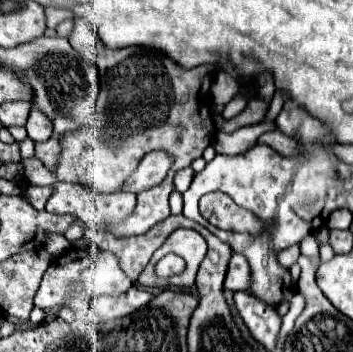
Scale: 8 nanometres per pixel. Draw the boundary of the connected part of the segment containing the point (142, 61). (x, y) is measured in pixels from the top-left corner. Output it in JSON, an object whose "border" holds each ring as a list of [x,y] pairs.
{"border":[[[74,18],[74,30],[68,40],[84,60],[98,66],[100,96],[96,102],[94,122],[90,126],[82,126],[80,130],[66,132],[60,138],[62,150],[56,158],[52,174],[62,182],[82,184],[100,194],[112,194],[114,190],[122,190],[128,172],[132,172],[132,166],[136,166],[144,154],[152,150],[170,152],[174,156],[174,164],[164,182],[138,192],[138,202],[130,216],[120,222],[102,224],[102,228],[116,238],[142,234],[142,228],[150,228],[170,216],[168,196],[174,190],[174,174],[190,166],[194,158],[200,158],[204,148],[214,140],[216,128],[208,122],[212,118],[206,118],[202,112],[206,112],[206,104],[210,104],[204,102],[204,90],[210,90],[216,68],[198,66],[182,70],[160,52],[140,46],[108,50],[82,18]]]}

